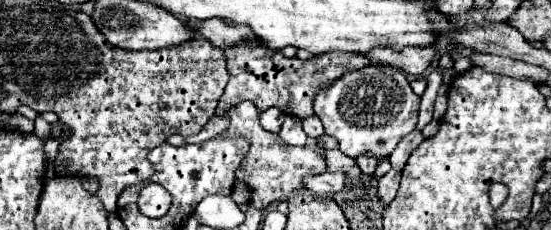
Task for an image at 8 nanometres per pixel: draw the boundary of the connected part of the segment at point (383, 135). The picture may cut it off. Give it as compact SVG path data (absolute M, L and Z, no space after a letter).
M368 64L334 80L314 96L314 114L322 120L326 134L334 136L340 152L350 158L370 152L374 156L390 156L398 142L408 136L418 122L420 96L416 96L398 68L384 64Z

